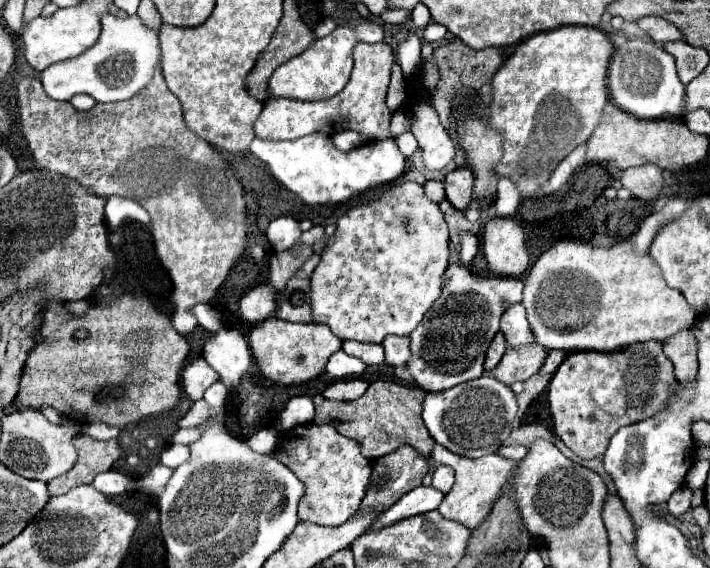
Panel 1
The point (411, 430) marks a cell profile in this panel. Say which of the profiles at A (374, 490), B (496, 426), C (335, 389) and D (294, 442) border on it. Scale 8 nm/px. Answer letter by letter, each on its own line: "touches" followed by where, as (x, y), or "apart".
A: touches (404, 444)
B: touches (423, 419)
C: touches (346, 400)
D: touches (345, 436)

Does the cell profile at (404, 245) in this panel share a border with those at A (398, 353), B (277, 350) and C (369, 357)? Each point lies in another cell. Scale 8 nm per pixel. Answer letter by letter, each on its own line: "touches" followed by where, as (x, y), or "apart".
A: touches (393, 334)
B: touches (329, 328)
C: touches (362, 342)

